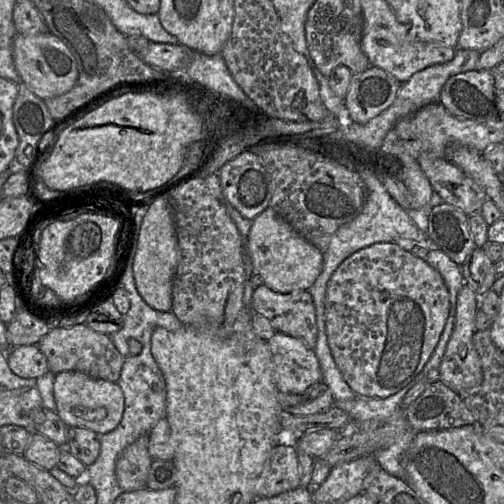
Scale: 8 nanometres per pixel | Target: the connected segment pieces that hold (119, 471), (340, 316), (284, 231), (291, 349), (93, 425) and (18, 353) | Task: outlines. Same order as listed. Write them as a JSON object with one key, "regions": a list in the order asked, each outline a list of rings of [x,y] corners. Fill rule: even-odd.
{"regions":[[[[149,434],[140,436],[126,447],[116,463],[116,478],[122,492],[147,488],[153,458],[148,451]]],[[[374,243],[347,257],[333,272],[325,294],[325,328],[334,361],[351,390],[361,397],[385,399],[402,390],[421,372],[430,359],[449,315],[450,298],[443,278],[425,260],[403,250],[396,243]]],[[[270,206],[252,220],[248,248],[263,284],[281,294],[308,290],[323,269],[323,253]]],[[[276,332],[267,342],[272,354],[275,383],[280,393],[299,394],[322,381],[316,354],[302,340]]],[[[77,371],[55,375],[54,398],[56,413],[68,427],[83,427],[99,435],[113,431],[121,422],[125,397],[117,382],[90,377]]],[[[37,345],[10,348],[7,363],[11,371],[21,378],[39,378],[49,372],[46,356]]]]}

